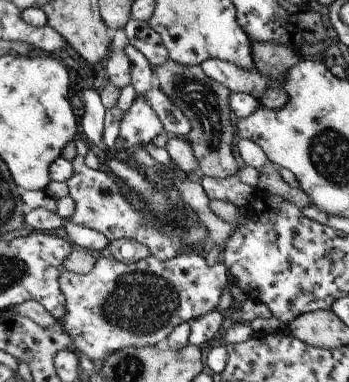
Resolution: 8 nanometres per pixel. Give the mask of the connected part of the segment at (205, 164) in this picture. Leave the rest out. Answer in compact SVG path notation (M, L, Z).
M167 60L152 68L154 84L159 88L184 114L191 129L185 140L193 150L197 160L197 169L186 175L188 180L199 182L203 176L221 179L234 175L238 169L234 154L232 154L232 124L230 124L229 96L232 93L223 84L208 78L199 65L184 66Z

